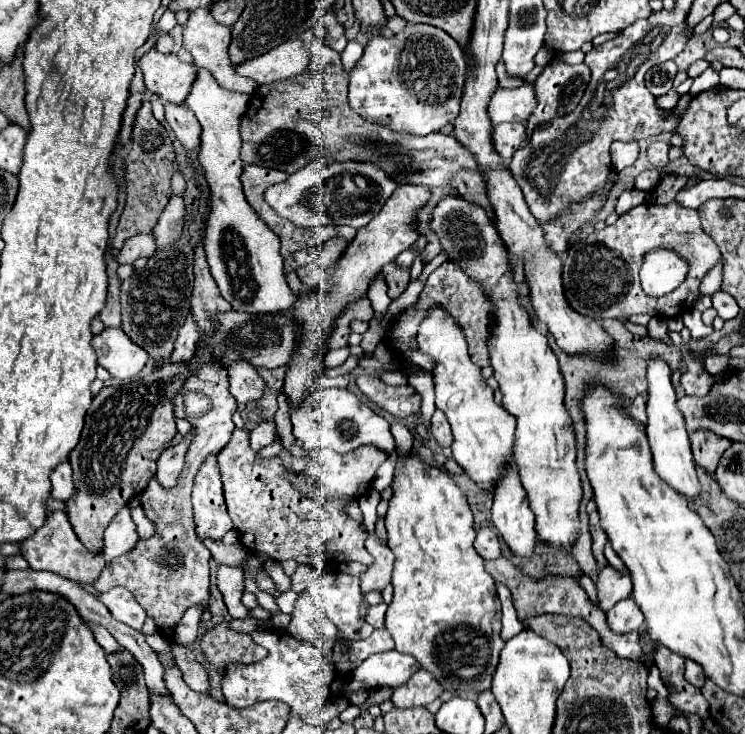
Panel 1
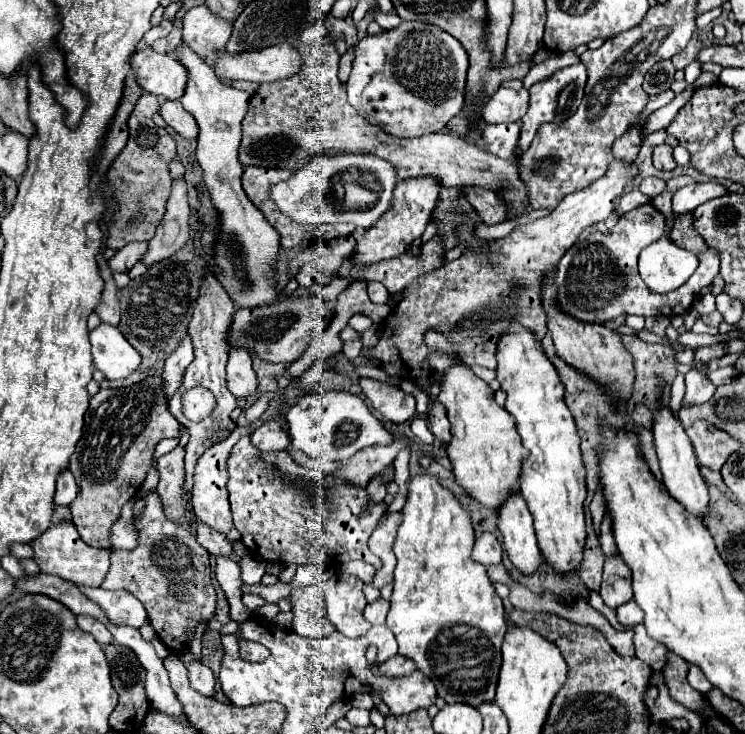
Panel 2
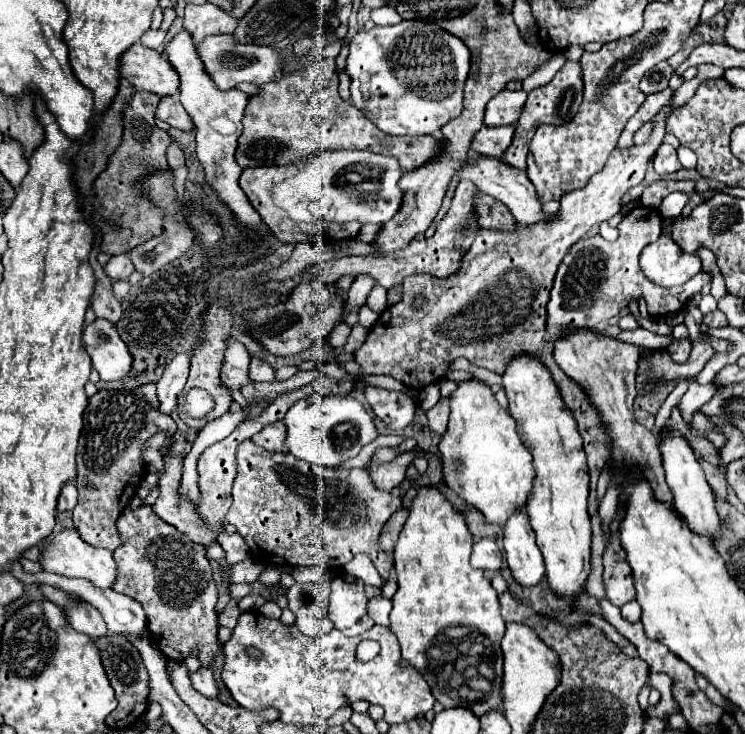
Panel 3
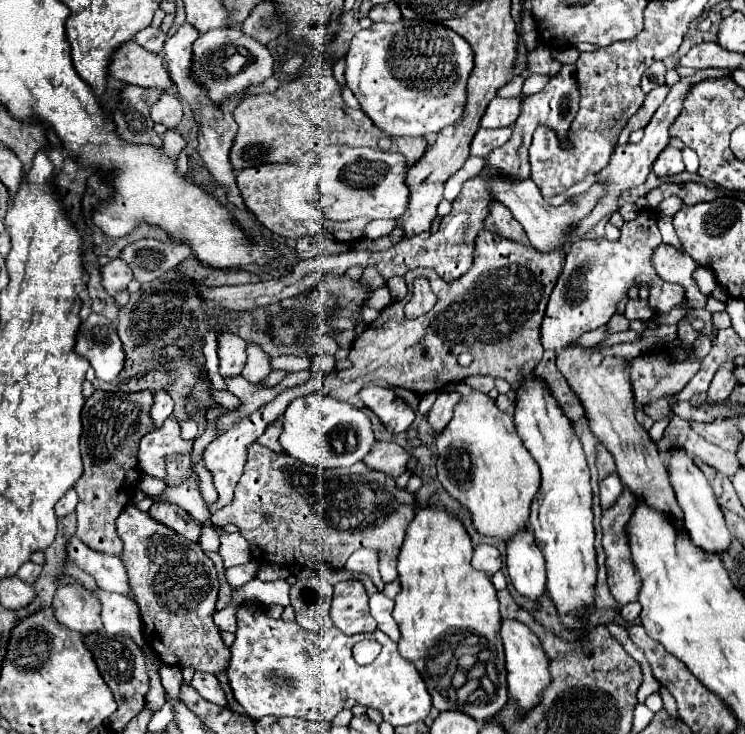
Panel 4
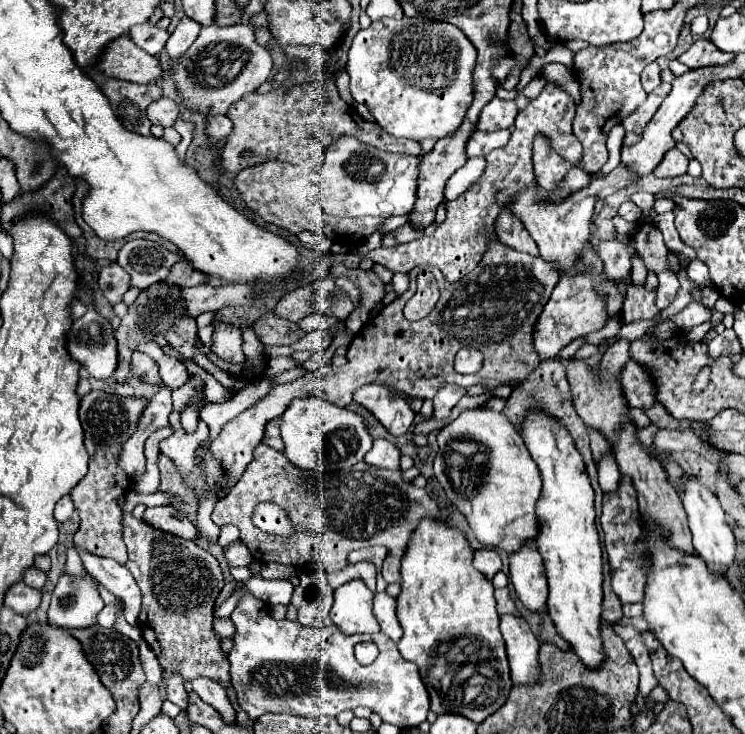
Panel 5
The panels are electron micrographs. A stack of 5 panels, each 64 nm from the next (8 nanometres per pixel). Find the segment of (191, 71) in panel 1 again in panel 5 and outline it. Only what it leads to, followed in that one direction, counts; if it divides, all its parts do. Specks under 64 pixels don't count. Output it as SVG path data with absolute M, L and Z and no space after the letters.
M128 36L114 40L104 50L96 70L108 78L118 78L134 84L162 84L164 76L160 60L138 48Z

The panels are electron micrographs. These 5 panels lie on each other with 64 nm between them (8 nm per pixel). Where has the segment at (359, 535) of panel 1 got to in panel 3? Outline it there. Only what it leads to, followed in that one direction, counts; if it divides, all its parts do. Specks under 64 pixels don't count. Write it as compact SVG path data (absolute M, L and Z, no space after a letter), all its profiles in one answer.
M244 440L240 444L236 452L236 466L238 472L232 486L232 506L226 522L236 526L238 534L250 546L254 560L274 566L324 566L332 562L344 566L362 552L370 556L382 578L390 576L392 556L386 556L376 548L376 538L390 514L400 508L400 498L376 490L370 474L364 468L330 470L308 464L306 460L296 462L290 452L268 452L256 446L252 440Z

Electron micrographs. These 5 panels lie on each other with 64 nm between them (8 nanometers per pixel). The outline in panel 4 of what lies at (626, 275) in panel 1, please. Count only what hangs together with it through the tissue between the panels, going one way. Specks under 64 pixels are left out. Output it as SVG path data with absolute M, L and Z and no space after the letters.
M644 208L638 212L636 220L624 222L622 236L616 242L608 242L606 238L586 240L580 238L572 244L566 254L566 264L556 280L552 290L546 316L542 322L542 346L550 350L558 350L574 342L588 330L594 330L606 324L618 310L618 302L628 296L628 284L648 286L650 296L648 304L656 314L670 312L674 306L684 304L686 290L678 284L664 282L652 270L648 256L654 246L660 244L660 230L656 228L656 216L652 210Z

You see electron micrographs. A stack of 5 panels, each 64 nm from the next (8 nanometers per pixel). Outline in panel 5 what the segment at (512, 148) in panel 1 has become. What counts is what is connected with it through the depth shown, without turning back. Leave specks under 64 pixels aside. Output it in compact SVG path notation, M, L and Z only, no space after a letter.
M474 130L468 144L466 152L468 156L486 156L490 150L502 148L510 138L510 130L496 130L496 132L480 132Z

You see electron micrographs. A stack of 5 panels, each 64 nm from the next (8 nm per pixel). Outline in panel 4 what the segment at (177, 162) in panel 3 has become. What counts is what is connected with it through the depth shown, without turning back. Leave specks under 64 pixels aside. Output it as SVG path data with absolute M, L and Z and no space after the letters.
M168 130L162 138L164 138L164 152L166 152L170 158L174 158L174 162L176 162L176 160L178 160L178 154L184 150L186 142L184 142L182 136L176 134L174 130Z

